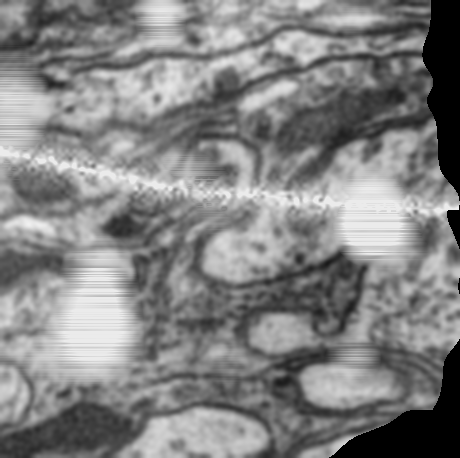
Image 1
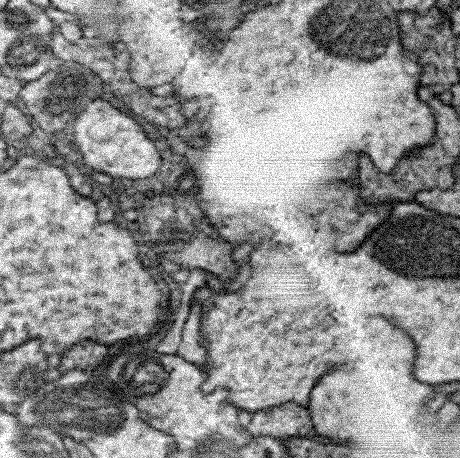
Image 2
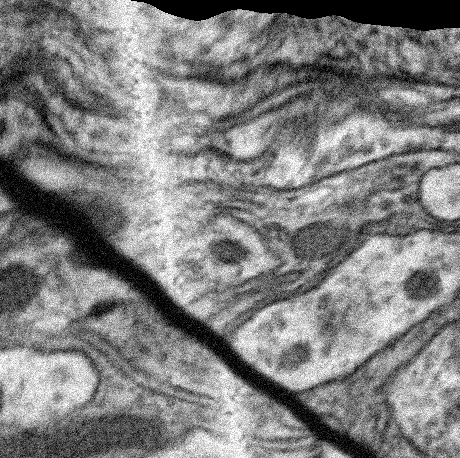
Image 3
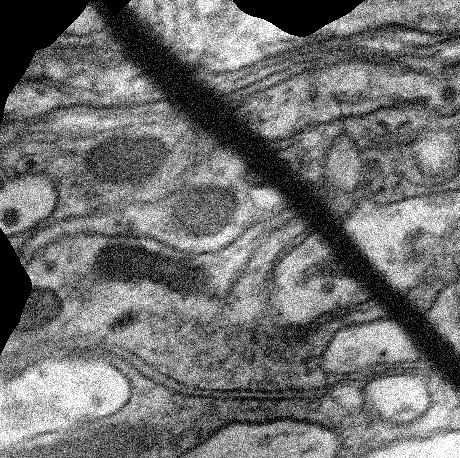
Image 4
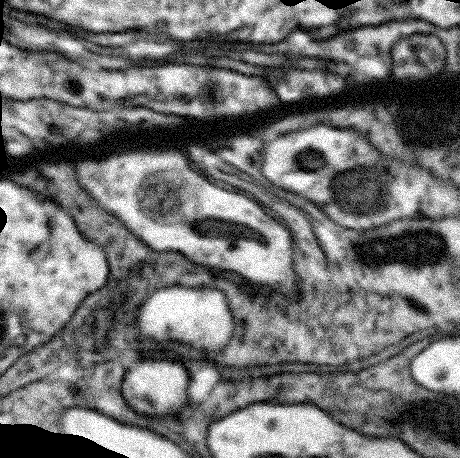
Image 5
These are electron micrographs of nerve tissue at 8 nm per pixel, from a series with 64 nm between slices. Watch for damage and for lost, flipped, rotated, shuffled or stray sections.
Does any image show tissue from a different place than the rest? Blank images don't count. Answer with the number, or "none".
2

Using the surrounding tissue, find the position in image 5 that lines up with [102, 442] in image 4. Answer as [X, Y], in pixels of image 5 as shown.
[435, 414]

